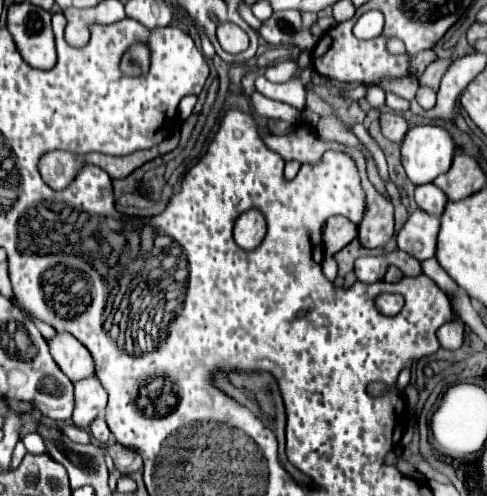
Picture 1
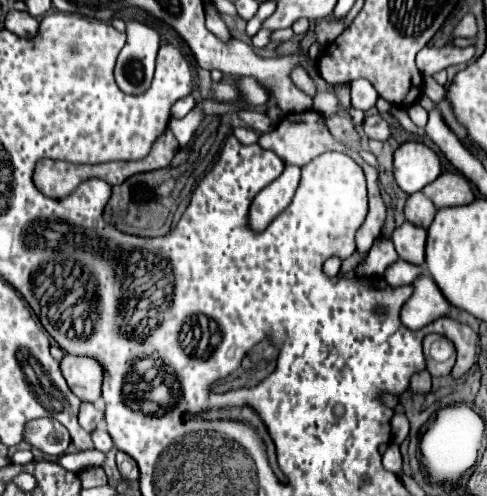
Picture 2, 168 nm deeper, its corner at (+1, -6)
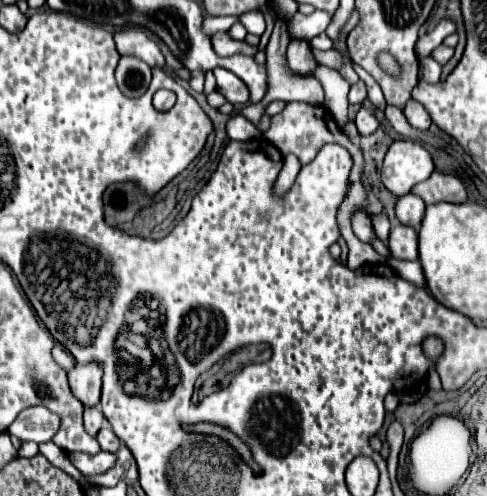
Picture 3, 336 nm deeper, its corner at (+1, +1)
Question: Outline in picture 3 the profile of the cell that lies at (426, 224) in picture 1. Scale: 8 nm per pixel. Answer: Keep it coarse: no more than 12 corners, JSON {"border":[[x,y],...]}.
{"border":[[396,225],[388,241],[394,259],[418,259],[418,231]]}

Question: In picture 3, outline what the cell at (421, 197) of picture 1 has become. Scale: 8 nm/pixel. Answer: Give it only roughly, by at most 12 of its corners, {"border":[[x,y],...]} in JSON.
{"border":[[414,193],[396,201],[396,217],[420,229],[426,203]]}

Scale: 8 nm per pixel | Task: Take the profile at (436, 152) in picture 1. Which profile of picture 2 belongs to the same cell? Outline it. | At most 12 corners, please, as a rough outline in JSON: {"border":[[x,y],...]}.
{"border":[[422,142],[394,152],[394,182],[406,194],[440,176],[438,154]]}

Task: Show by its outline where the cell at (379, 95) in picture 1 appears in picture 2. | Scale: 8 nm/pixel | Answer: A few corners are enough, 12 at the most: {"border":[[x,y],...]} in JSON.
{"border":[[354,80],[352,106],[368,112],[378,92],[368,80]]}

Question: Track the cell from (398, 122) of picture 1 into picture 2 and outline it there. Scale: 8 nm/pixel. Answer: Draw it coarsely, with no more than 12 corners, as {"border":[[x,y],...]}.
{"border":[[380,114],[366,116],[362,128],[372,140],[388,140],[390,126]]}

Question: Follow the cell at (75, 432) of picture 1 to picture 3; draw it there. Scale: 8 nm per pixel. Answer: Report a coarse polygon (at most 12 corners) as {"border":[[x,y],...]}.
{"border":[[36,405],[8,427],[20,441],[52,441],[60,417]]}

